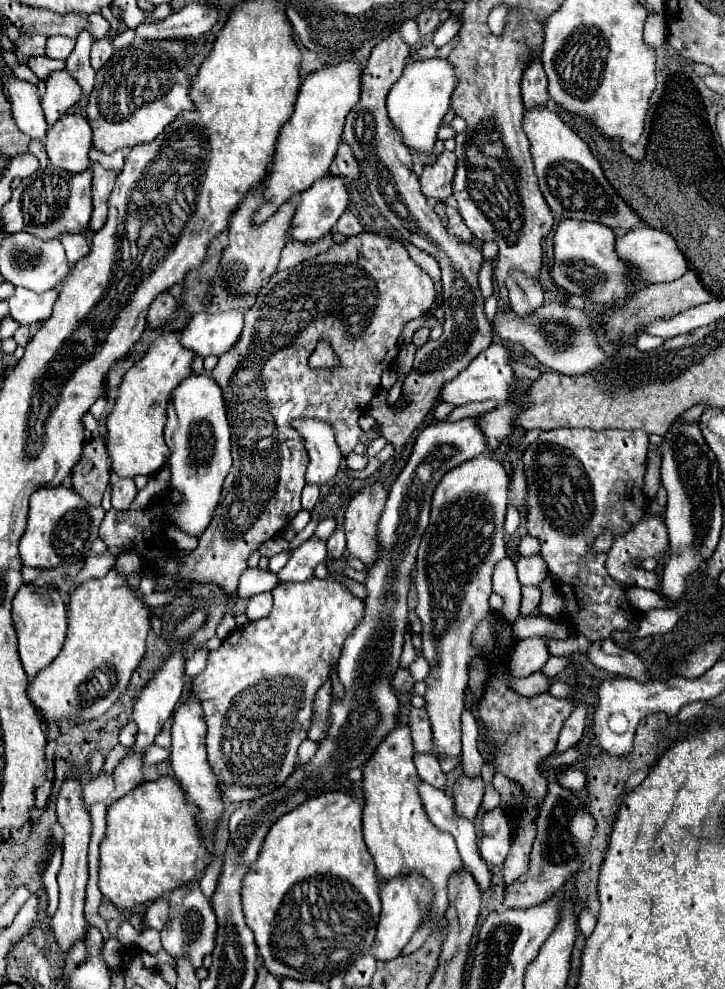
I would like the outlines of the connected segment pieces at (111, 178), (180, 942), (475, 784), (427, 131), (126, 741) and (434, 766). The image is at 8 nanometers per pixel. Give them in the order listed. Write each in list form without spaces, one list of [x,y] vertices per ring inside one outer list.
[[[93,162],[91,168],[93,168],[93,216],[89,228],[99,230],[107,218],[107,198],[113,190],[117,172],[103,168],[99,162]]]
[[[199,880],[191,882],[189,886],[183,886],[179,890],[173,890],[169,894],[169,920],[165,922],[165,926],[161,930],[161,942],[163,942],[165,952],[173,960],[183,958],[183,960],[191,962],[195,968],[201,968],[203,956],[211,954],[211,950],[215,946],[215,930],[217,930],[215,914],[211,910],[209,900],[199,890]]]
[[[461,776],[453,786],[453,800],[455,800],[455,816],[463,820],[475,820],[483,798],[483,780],[475,778],[469,780]]]
[[[441,56],[409,58],[403,70],[403,76],[389,90],[389,96],[387,96],[389,118],[403,132],[405,146],[427,154],[433,152],[439,124],[449,110],[451,94],[455,88],[457,88],[457,70],[447,58],[441,58]]]
[[[129,722],[127,726],[121,728],[121,732],[119,732],[119,742],[129,748],[129,746],[133,746],[135,736],[137,736],[137,726],[135,726],[135,722]]]
[[[415,754],[413,756],[413,760],[415,760],[415,768],[417,768],[417,772],[419,772],[419,778],[423,780],[423,782],[429,782],[429,784],[433,784],[435,788],[445,788],[445,774],[441,772],[441,768],[439,768],[439,762],[437,762],[437,758],[433,756],[433,754]]]

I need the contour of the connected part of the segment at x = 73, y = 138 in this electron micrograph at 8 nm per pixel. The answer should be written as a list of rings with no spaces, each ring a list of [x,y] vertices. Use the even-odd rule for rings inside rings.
[[[65,114],[59,122],[55,122],[55,126],[49,126],[45,136],[45,150],[49,162],[73,174],[89,168],[91,146],[91,126],[81,114]]]

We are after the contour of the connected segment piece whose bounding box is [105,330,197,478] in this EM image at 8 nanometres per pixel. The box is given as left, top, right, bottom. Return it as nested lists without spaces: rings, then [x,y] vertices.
[[[161,332],[155,342],[151,342],[145,356],[133,364],[123,376],[119,386],[119,398],[111,414],[107,416],[107,452],[111,458],[111,468],[121,478],[133,478],[137,474],[153,476],[157,474],[167,458],[169,448],[165,446],[163,428],[167,422],[167,404],[173,394],[173,388],[193,374],[193,360],[197,354],[193,350],[185,350],[181,342],[177,342],[175,332]]]

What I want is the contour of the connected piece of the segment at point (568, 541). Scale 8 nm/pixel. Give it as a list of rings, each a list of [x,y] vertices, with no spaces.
[[[557,428],[549,432],[539,429],[527,431],[518,443],[508,444],[522,451],[521,462],[529,482],[529,508],[527,508],[527,532],[541,542],[541,556],[549,566],[549,576],[565,596],[565,616],[573,624],[575,632],[589,640],[603,640],[611,632],[629,626],[637,618],[635,610],[625,598],[625,586],[615,582],[607,570],[607,554],[589,554],[591,542],[603,532],[613,530],[625,534],[645,514],[647,498],[643,494],[643,476],[647,462],[647,434],[643,430],[591,430],[591,428]]]

